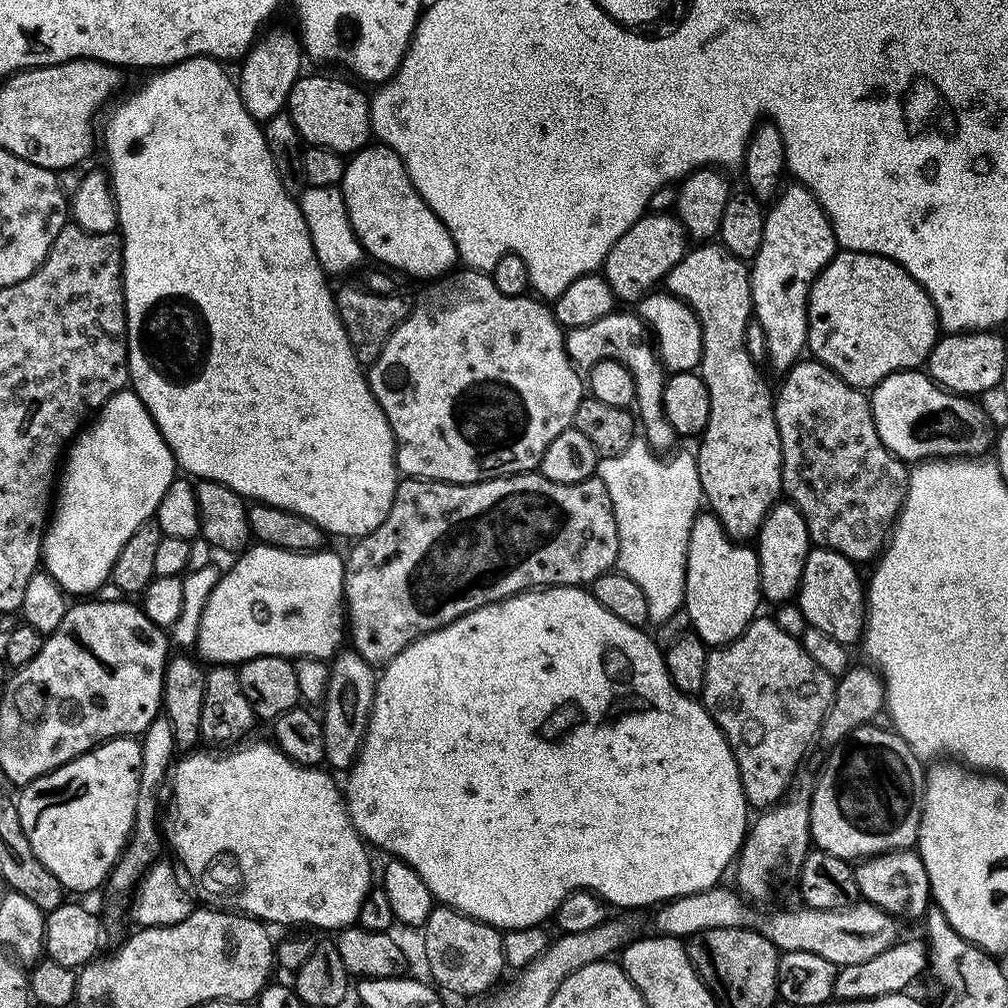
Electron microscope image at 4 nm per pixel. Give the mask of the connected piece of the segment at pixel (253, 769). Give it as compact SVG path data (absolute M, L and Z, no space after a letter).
M264 740L248 743L221 751L224 752L221 756L216 750L192 750L175 761L170 772L172 805L166 808L167 847L169 844L173 854L180 859L179 867L189 881L194 879L194 872L200 872L210 856L214 856L214 852L234 850L242 862L246 878L246 890L242 896L245 916L269 925L313 924L316 928L333 930L355 925L374 880L372 864L368 861L369 849L348 816L341 785L339 788L332 781L331 771L320 766L296 764L275 743L267 744Z

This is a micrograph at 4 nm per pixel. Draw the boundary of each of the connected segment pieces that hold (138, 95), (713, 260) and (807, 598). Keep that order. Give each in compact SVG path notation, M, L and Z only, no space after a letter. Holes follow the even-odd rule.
M196 56L191 62L153 71L149 75L152 77L137 92L130 93L109 114L108 125L104 128L104 152L108 155L106 172L110 177L112 197L116 204L118 232L122 237L124 253L122 275L124 309L128 319L130 388L146 406L152 421L170 446L172 457L183 471L185 468L189 472L185 472L189 477L213 480L215 484L226 486L249 501L273 504L285 508L287 512L297 512L307 520L314 521L325 533L337 532L340 536L359 538L367 532L373 532L384 521L392 505L398 483L396 440L336 312L336 298L333 289L328 289L324 281L327 280L326 273L314 254L314 242L310 242L306 218L302 218L302 210L293 193L287 192L282 186L276 163L266 146L263 127L240 101L237 81L233 77L231 80L224 73L224 68L223 63L213 60L211 56ZM172 296L176 296L176 300L184 300L184 296L188 296L192 304L200 304L200 308L204 308L204 316L208 316L208 328L212 328L212 356L208 356L208 368L204 368L204 376L200 376L196 384L188 384L188 388L172 388L172 384L164 384L164 380L160 380L160 376L148 368L148 360L140 356L144 340L148 340L148 336L156 336L156 332L164 328L160 320L168 316L168 300L172 300ZM140 328L148 328L148 336L140 336Z
M704 242L699 246L693 247L684 253L684 257L668 271L666 277L666 288L669 293L683 300L692 308L692 312L697 316L698 322L701 324L702 332L702 350L701 360L698 367L701 378L706 382L706 390L710 394L710 418L706 422L702 435L699 437L700 449L695 449L696 465L698 466L698 478L700 479L700 491L703 499L710 507L711 515L718 518L718 522L722 522L722 526L726 530L726 534L737 542L748 542L759 533L762 522L766 518L766 514L772 508L773 504L781 499L784 483L782 482L782 442L778 438L778 426L776 425L776 409L774 407L773 389L768 389L766 381L760 377L758 364L752 360L746 348L746 332L749 321L753 319L752 311L752 277L750 268L743 260L739 260L734 254L730 254L730 250L726 250L724 245L719 242Z
M813 547L798 589L798 603L809 625L845 646L852 646L855 640L857 643L866 627L866 584L860 581L856 568L853 561L834 550Z

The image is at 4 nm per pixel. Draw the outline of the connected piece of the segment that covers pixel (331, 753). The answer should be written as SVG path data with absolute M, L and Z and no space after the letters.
M341 650L331 661L326 694L322 701L324 760L329 769L348 770L356 763L356 755L359 754L360 746L364 742L364 732L368 729L368 716L372 712L372 699L376 693L377 679L377 669L367 664L355 650Z

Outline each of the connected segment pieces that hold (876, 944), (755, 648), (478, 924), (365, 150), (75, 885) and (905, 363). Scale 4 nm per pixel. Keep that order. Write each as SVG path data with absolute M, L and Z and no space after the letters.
M857 902L851 908L838 908L834 912L823 912L817 908L799 906L789 912L776 912L773 916L764 916L758 924L759 931L763 932L781 953L793 952L794 950L806 950L810 954L822 954L837 966L862 962L864 957L878 954L885 947L883 940L884 931L888 928L890 916L881 908L867 902Z
M757 618L736 640L709 651L702 703L728 737L738 762L744 796L753 809L771 808L780 803L793 787L796 767L807 754L812 739L817 739L834 693L836 685L831 674L807 653L797 637L786 634L786 630L777 626L775 619Z
M436 906L426 918L422 932L428 972L445 993L448 991L456 996L480 996L487 988L494 987L496 979L506 972L503 935L499 928L492 928L481 920L470 918L457 908Z
M372 142L355 153L345 163L342 191L352 229L369 257L408 276L421 276L424 282L453 271L452 263L458 260L454 242L410 182L406 166L393 148Z
M117 736L114 740L106 740L102 744L97 744L95 748L88 752L83 752L81 756L76 756L70 762L66 762L62 767L56 768L53 772L48 772L44 776L31 780L30 783L23 785L24 800L16 800L16 809L22 822L22 830L30 842L30 850L50 870L54 878L58 878L61 889L72 892L92 892L99 884L103 885L108 877L112 874L112 867L120 858L120 853L124 851L129 840L132 838L132 829L136 827L136 811L138 810L138 798L140 797L140 771L142 770L142 750L140 749L141 741L131 736Z
M840 250L812 283L807 351L858 389L871 390L890 374L919 369L937 339L934 302L912 275L890 258Z

